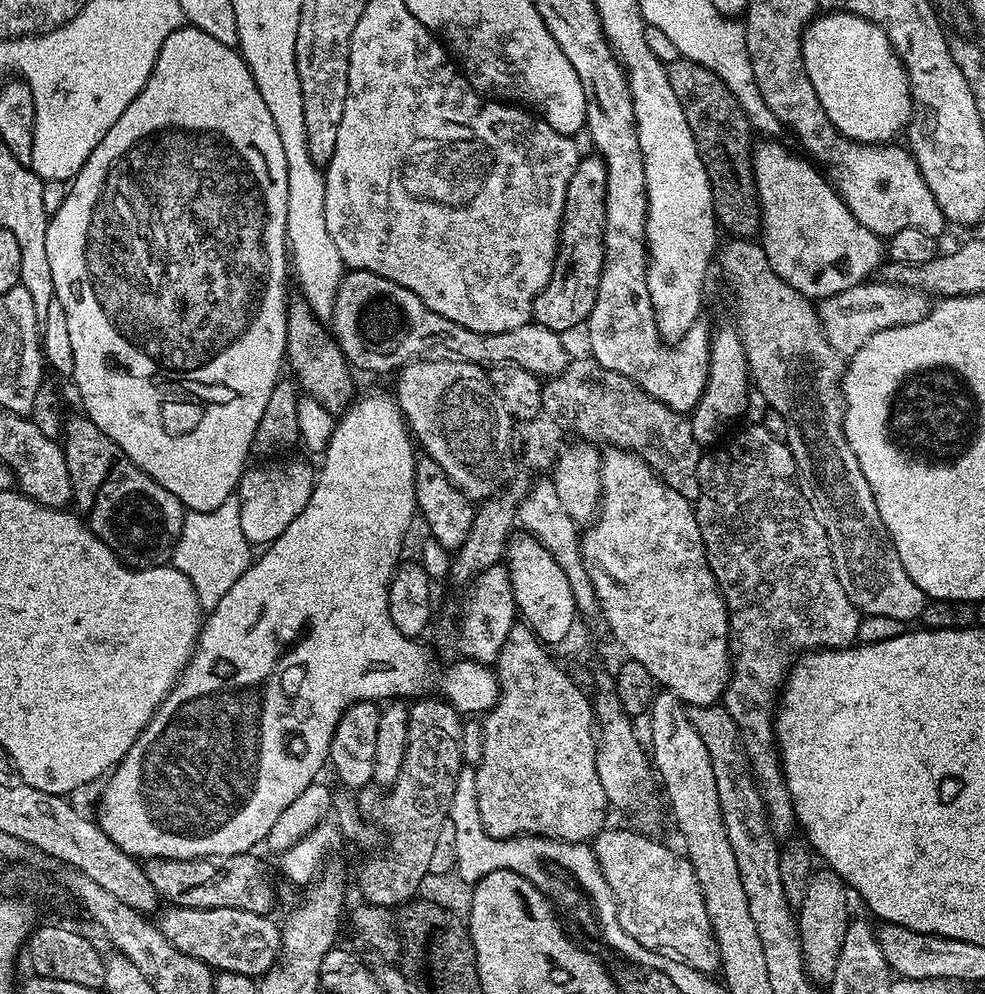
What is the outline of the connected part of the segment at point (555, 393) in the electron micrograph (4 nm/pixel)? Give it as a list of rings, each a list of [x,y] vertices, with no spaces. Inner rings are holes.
[[[569,359],[568,365],[556,376],[545,379],[540,413],[532,417],[526,431],[528,464],[533,473],[544,474],[551,469],[565,443],[564,435],[573,432],[576,435],[573,437],[596,446],[604,444],[636,453],[656,471],[666,486],[690,501],[695,501],[698,494],[696,471],[702,446],[694,438],[691,419],[683,412],[670,410],[670,406],[646,394],[622,374],[606,370],[606,366],[597,360]]]

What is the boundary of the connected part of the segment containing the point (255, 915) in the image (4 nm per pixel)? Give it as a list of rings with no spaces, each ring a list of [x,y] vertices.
[[[179,906],[165,907],[165,912],[159,913],[158,927],[160,933],[178,950],[198,958],[213,970],[233,972],[239,976],[259,978],[272,969],[277,956],[280,955],[280,929],[268,914],[242,910],[241,908],[181,908]]]

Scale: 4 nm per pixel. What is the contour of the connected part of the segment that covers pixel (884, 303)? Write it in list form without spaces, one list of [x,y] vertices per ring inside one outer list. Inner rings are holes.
[[[865,282],[819,301],[818,315],[822,330],[826,334],[826,342],[834,346],[839,356],[850,358],[867,340],[874,338],[874,334],[926,318],[929,307],[929,297],[918,288],[907,288],[901,284]]]

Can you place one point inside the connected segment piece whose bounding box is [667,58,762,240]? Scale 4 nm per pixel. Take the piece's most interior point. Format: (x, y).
(722, 132)

